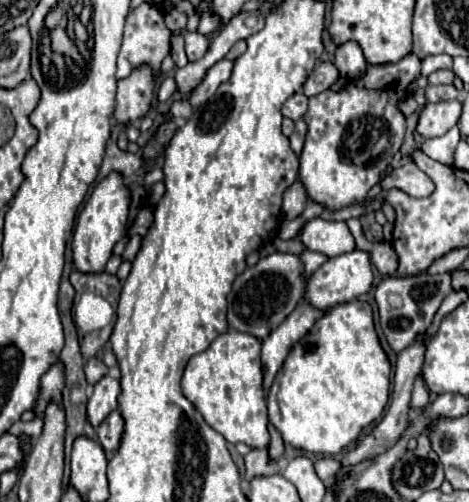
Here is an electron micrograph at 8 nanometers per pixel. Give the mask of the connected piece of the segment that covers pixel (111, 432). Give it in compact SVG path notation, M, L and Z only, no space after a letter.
M113 410L97 426L97 440L101 442L105 452L115 452L117 450L117 442L121 440L121 430L123 430L123 422L121 422L121 412L119 410Z

